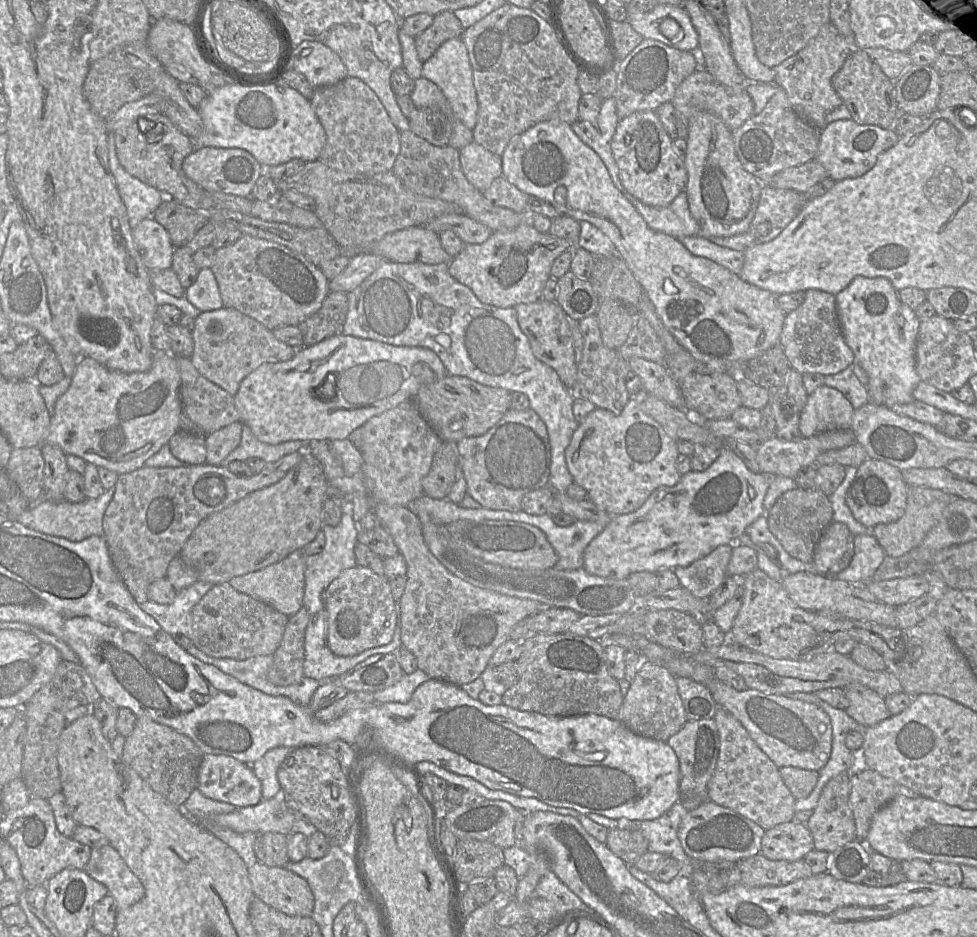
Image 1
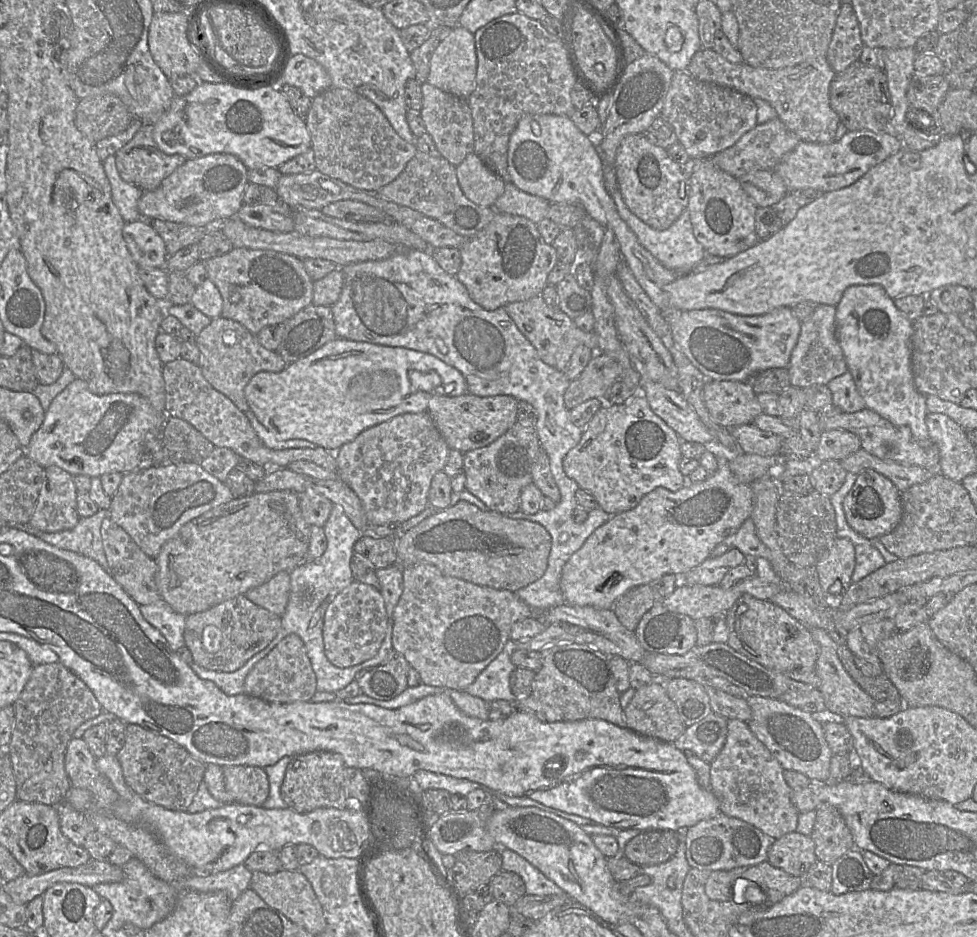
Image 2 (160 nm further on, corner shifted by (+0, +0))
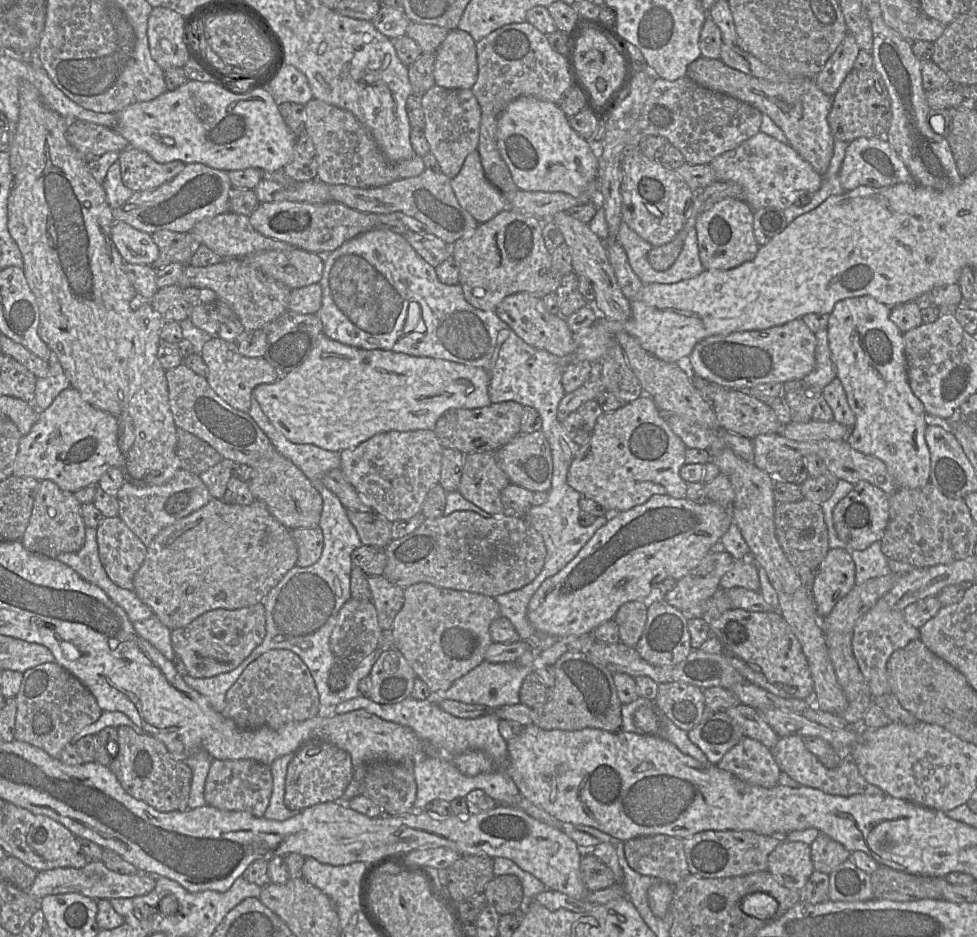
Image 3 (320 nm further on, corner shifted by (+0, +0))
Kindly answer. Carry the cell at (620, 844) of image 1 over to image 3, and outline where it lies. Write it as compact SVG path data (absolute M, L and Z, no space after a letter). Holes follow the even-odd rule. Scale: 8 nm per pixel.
M665 834L636 837L624 842L625 857L637 873L675 886L690 874L683 841Z

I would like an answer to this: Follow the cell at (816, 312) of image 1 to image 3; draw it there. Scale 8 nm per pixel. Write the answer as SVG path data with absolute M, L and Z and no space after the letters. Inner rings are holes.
M827 328L815 333L815 366L814 369L801 380L792 380L783 383L783 397L786 392L806 386L817 386L823 389L836 376L836 366L831 359L828 343Z

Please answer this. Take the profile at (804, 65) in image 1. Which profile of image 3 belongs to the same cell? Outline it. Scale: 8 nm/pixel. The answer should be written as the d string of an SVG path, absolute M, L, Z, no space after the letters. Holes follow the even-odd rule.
M701 56L689 64L687 77L701 87L733 97L768 115L784 132L792 148L823 176L834 153L834 137L828 123L832 99L820 90L814 78L793 77L783 82L770 82L727 66L721 59Z

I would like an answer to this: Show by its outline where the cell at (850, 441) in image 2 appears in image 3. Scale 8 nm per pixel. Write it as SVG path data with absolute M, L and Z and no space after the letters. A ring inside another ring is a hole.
M857 296L840 300L834 305L833 311L829 314L827 325L828 343L831 352L831 359L836 366L837 378L842 383L847 396L848 404L856 416L855 426L846 438L846 442L856 451L866 455L874 456L884 462L888 473L896 482L898 488L920 488L930 481L930 452L925 440L925 430L927 424L925 422L925 409L921 401L912 392L907 376L906 358L904 354L903 333L890 320L891 308L885 304L876 301L871 296Z

